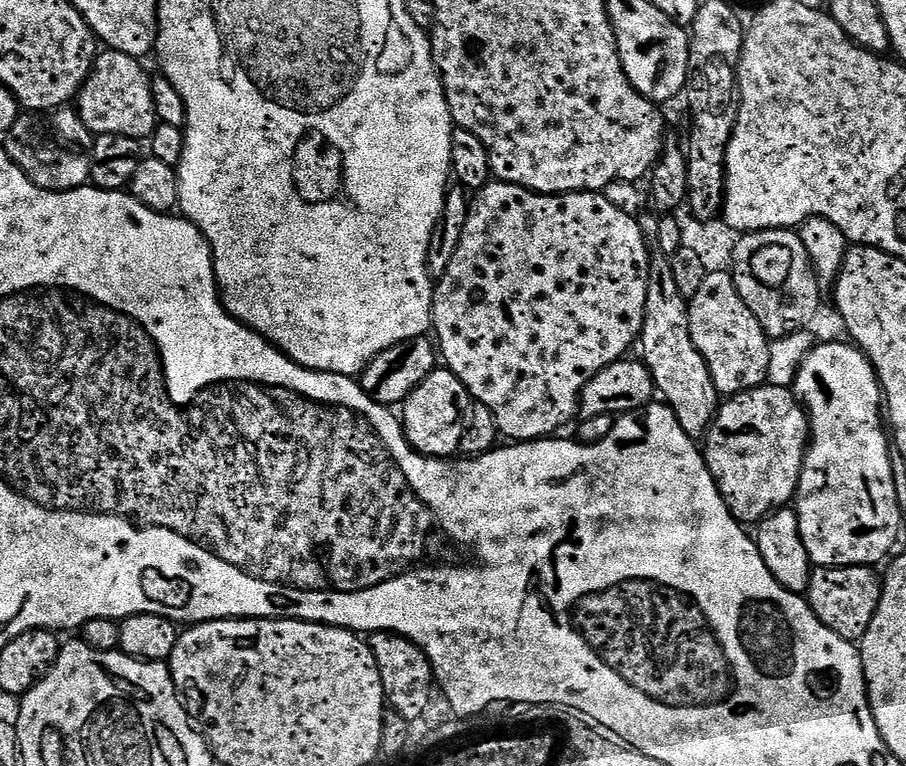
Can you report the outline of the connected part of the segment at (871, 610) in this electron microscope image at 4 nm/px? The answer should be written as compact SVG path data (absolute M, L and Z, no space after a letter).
M868 566L859 568L816 568L813 571L806 599L814 610L816 617L834 634L844 640L859 642L863 640L866 630L870 630L870 622L874 622L874 614L880 605L884 593L881 577L875 576Z

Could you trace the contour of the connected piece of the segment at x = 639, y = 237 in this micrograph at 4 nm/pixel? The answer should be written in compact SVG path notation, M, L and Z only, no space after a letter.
M489 182L489 183L488 183L488 185L487 185L487 186L486 186L486 187L485 187L485 188L482 188L482 189L479 189L479 191L477 191L477 192L476 192L476 193L475 193L475 196L474 196L474 199L473 199L473 200L472 200L472 201L471 201L471 204L470 204L470 207L469 207L469 209L468 209L468 217L467 217L467 218L466 218L466 230L462 230L462 238L461 238L461 239L460 239L460 241L459 241L459 242L458 242L458 250L454 250L454 258L450 258L450 266L446 266L446 274L442 274L442 278L441 278L441 279L440 279L440 280L437 280L437 281L435 281L435 284L434 284L434 291L433 291L433 294L432 294L432 328L433 328L433 329L434 329L434 340L435 340L435 343L436 343L436 344L437 344L437 345L438 345L438 352L439 352L439 355L440 355L440 356L441 356L441 357L442 357L442 360L443 360L443 363L444 363L444 364L445 364L445 365L446 365L446 367L448 367L448 368L449 368L449 369L450 369L450 371L452 371L452 372L453 372L453 374L454 374L454 375L456 375L456 376L457 376L457 377L458 377L458 378L459 378L459 379L460 379L460 381L462 381L462 382L463 382L463 383L464 383L464 384L465 384L465 385L466 385L466 387L468 387L468 392L469 392L469 394L471 394L471 396L472 396L472 398L473 398L473 401L475 401L475 403L477 403L477 404L484 404L484 405L486 405L486 406L487 406L487 407L488 407L488 408L489 408L489 410L490 410L490 411L492 411L492 413L493 413L493 415L494 415L494 416L495 416L495 417L496 417L496 425L497 425L497 427L498 427L498 428L499 428L499 435L500 435L500 436L501 436L501 437L504 437L504 438L506 438L506 436L509 436L509 438L510 438L510 439L509 439L509 441L512 441L512 442L531 442L531 441L533 441L533 440L542 440L542 439L545 439L545 438L552 438L552 437L555 437L555 436L556 436L556 435L557 435L557 433L559 433L559 432L556 432L556 431L558 431L558 430L559 430L559 428L564 428L564 427L566 427L566 426L567 426L567 424L568 424L568 423L570 423L570 422L571 422L571 420L572 420L572 419L573 419L573 421L575 421L575 420L576 420L576 419L577 419L577 416L578 416L578 413L579 413L579 410L580 410L580 392L581 392L581 390L582 390L582 389L583 389L583 388L584 388L584 387L585 387L585 386L586 386L586 384L587 384L587 383L588 383L588 382L590 382L590 380L591 380L591 379L592 379L592 378L594 378L594 376L595 376L595 375L596 375L596 374L598 374L598 373L599 373L599 372L601 372L601 370L603 370L603 368L605 368L605 367L606 367L606 366L610 366L610 365L611 365L611 364L613 364L613 363L614 363L614 362L618 362L618 361L619 361L619 360L623 360L623 359L625 359L625 357L627 357L627 356L628 356L628 355L629 355L629 353L631 353L631 352L628 352L628 351L630 351L630 350L631 350L631 348L632 348L632 344L633 344L633 348L634 348L634 345L635 345L635 344L636 344L636 343L637 343L637 341L639 341L639 338L640 338L640 331L642 331L642 330L643 330L643 329L644 329L644 315L645 315L645 314L646 314L646 302L647 302L647 298L648 298L648 275L649 275L649 274L650 274L650 272L651 272L651 270L652 270L652 256L651 256L651 255L650 255L650 249L649 249L649 247L648 247L648 243L646 243L646 241L645 241L645 240L644 240L644 235L643 235L643 234L642 234L642 230L641 230L641 229L640 229L640 222L639 222L639 219L637 219L637 217L634 217L634 216L631 216L631 215L630 215L630 214L626 214L626 213L623 213L623 212L622 212L622 210L620 210L620 209L619 209L619 208L617 208L617 206L614 206L614 204L613 204L613 203L611 203L611 202L609 202L609 201L608 201L608 200L607 200L607 198L606 198L606 197L605 197L605 196L604 196L604 195L603 195L603 194L601 194L601 193L598 193L598 192L565 192L565 193L563 193L563 194L545 194L545 193L543 193L543 192L531 192L531 190L529 190L529 188L523 188L523 187L522 187L522 186L518 186L518 185L517 185L517 184L506 184L506 183L503 183L503 182Z

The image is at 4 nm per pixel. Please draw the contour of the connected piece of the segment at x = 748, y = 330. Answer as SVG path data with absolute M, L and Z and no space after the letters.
M731 271L708 273L708 277L702 282L702 290L698 290L698 294L690 298L688 321L694 346L698 346L702 358L708 364L710 378L714 378L714 386L721 397L737 396L740 392L759 388L767 381L770 370L770 337L758 322L758 318L754 318L750 306L742 302L742 294L738 294L736 283L732 281Z

